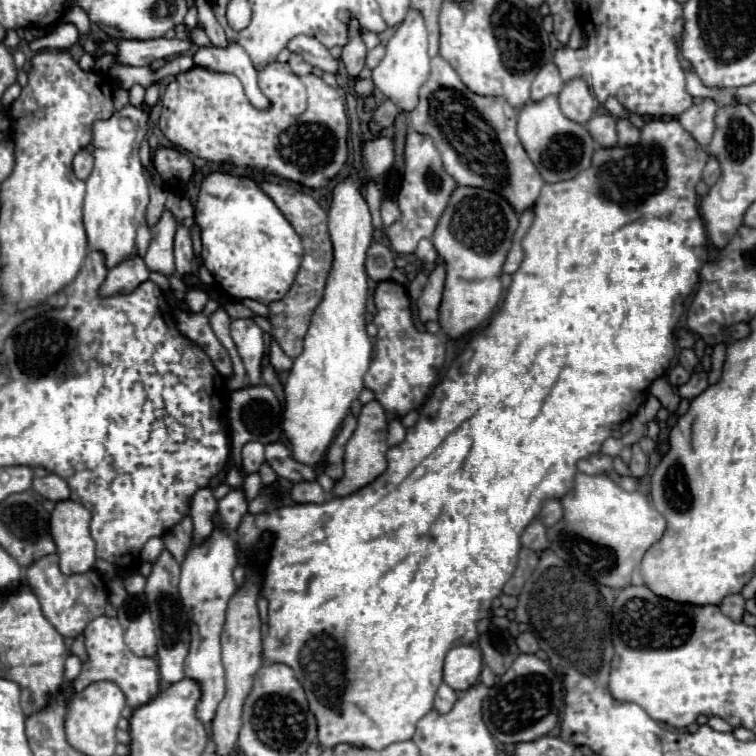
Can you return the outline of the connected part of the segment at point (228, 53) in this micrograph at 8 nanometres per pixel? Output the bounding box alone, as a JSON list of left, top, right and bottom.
[194,42,270,108]

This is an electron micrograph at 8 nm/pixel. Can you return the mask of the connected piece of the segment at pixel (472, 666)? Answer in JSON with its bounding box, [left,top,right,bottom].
[444,646,482,690]

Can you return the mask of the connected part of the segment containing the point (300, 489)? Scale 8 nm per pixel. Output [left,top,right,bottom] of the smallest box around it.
[290,482,326,504]

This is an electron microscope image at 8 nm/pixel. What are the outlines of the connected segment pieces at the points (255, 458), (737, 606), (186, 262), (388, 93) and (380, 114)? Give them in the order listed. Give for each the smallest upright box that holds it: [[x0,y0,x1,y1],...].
[[242,442,264,474],[720,594,744,622],[174,226,194,276],[372,10,430,112],[368,100,398,136]]

